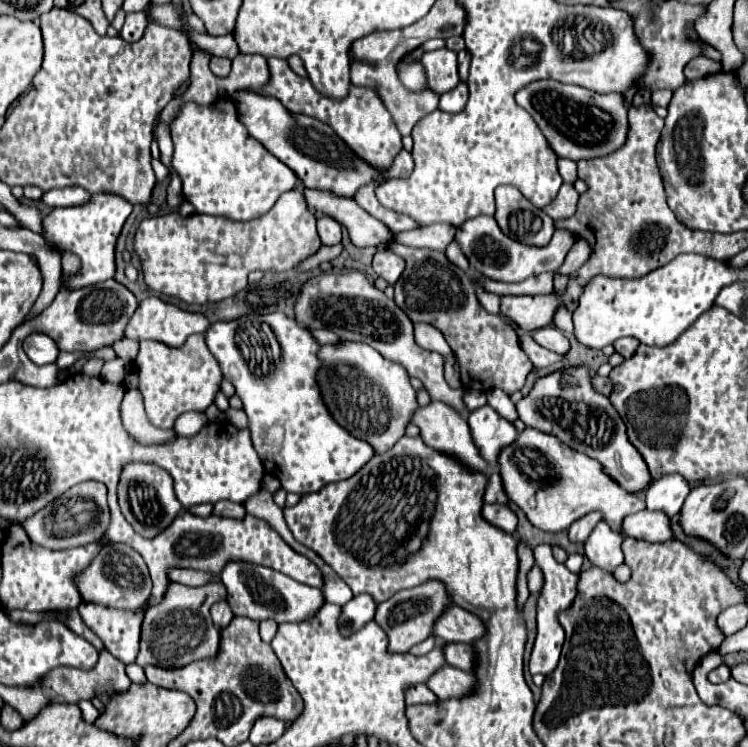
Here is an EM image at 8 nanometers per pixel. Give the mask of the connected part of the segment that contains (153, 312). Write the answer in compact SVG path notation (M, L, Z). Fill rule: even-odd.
M148 297L144 299L136 313L132 315L128 327L124 329L124 337L128 339L150 339L150 341L160 341L164 345L170 345L170 347L180 347L184 345L184 341L194 335L194 333L206 333L208 331L208 319L202 315L202 313L188 313L188 311L182 311L180 307L176 305L170 305L170 303L164 303L162 299L158 297Z

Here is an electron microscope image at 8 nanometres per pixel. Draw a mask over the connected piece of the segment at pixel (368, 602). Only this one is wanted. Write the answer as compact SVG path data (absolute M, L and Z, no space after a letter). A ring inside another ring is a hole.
M358 595L358 597L350 599L344 605L344 621L346 621L346 613L348 611L350 611L348 621L352 621L352 633L356 633L356 631L360 631L360 627L364 627L368 621L374 619L376 603L368 595Z

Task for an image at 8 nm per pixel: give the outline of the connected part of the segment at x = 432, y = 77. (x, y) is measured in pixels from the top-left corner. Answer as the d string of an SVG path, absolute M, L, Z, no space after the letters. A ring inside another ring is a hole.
M446 47L424 53L422 67L426 71L428 89L432 89L438 95L444 95L448 89L454 89L460 83L456 53Z

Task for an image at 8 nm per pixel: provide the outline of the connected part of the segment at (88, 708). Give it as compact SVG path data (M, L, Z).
M80 701L78 703L78 707L80 707L80 711L82 711L82 719L86 721L86 723L94 723L96 719L98 719L98 709L90 703L90 701Z

